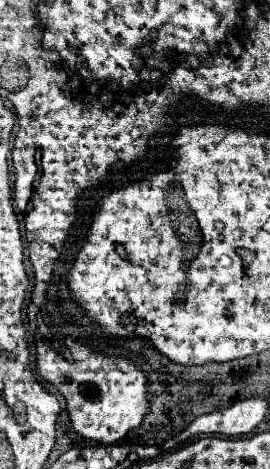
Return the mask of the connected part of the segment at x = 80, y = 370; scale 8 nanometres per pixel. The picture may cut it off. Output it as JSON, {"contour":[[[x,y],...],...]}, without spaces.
{"contour":[[[71,339],[67,345],[73,357],[71,364],[63,359],[61,353],[55,353],[52,342],[37,340],[35,345],[37,373],[65,397],[73,431],[81,437],[101,445],[111,445],[125,439],[127,433],[135,429],[147,415],[147,375],[139,371],[127,357],[109,356],[109,359],[103,359],[105,355],[93,353],[87,345],[79,345]]]}

